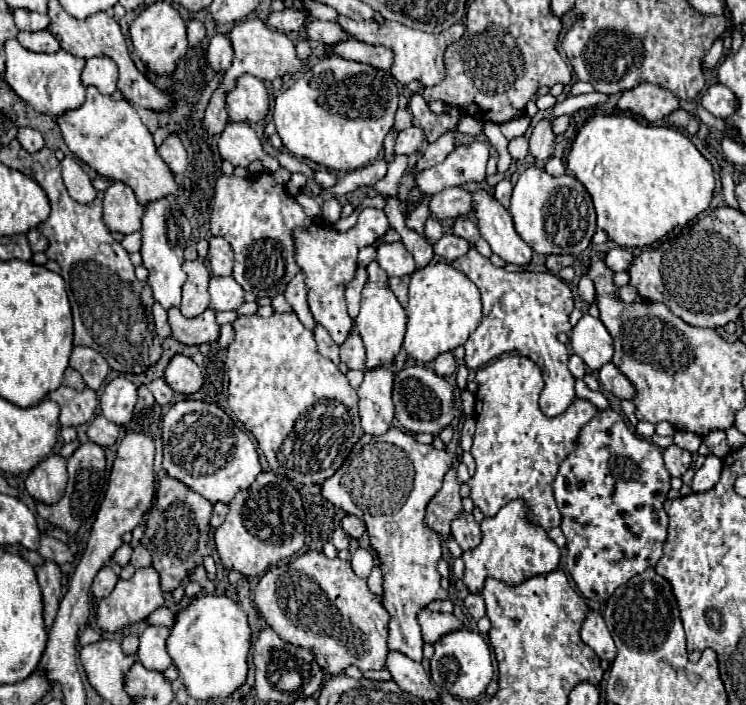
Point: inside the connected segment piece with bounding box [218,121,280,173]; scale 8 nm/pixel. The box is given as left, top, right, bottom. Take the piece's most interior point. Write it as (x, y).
(239, 144)

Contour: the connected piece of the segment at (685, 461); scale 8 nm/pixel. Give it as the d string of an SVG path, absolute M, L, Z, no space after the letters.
M670 445L668 449L664 449L664 465L672 477L682 477L690 467L690 463L692 463L692 457L686 449L680 449L676 445Z

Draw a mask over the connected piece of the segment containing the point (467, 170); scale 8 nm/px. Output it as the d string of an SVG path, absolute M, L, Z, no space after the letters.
M472 141L468 145L460 143L454 147L454 151L438 165L422 171L416 175L416 183L418 187L432 195L432 193L440 193L442 189L450 187L450 185L466 185L466 183L482 183L486 177L486 163L488 163L488 151L490 147L484 141Z

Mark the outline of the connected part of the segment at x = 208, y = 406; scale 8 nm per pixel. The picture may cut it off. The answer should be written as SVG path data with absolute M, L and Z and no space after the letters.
M196 399L172 403L162 419L162 427L164 469L170 477L204 495L210 503L230 503L232 497L240 489L248 489L262 471L254 441L218 405Z

